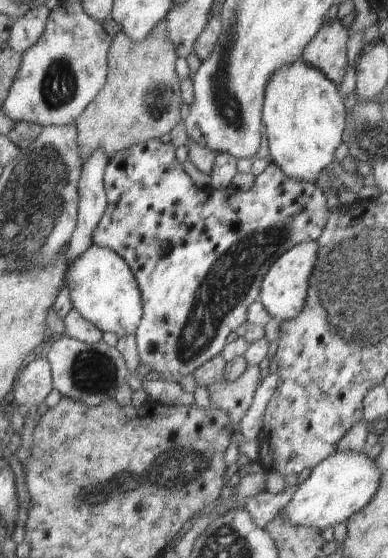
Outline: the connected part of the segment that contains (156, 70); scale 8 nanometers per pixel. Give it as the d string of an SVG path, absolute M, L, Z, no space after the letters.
M166 19L159 21L143 40L131 40L124 30L113 37L104 87L75 121L83 163L98 148L102 148L110 159L115 153L138 142L152 138L159 140L183 120L180 79L174 70L176 59L178 56Z

